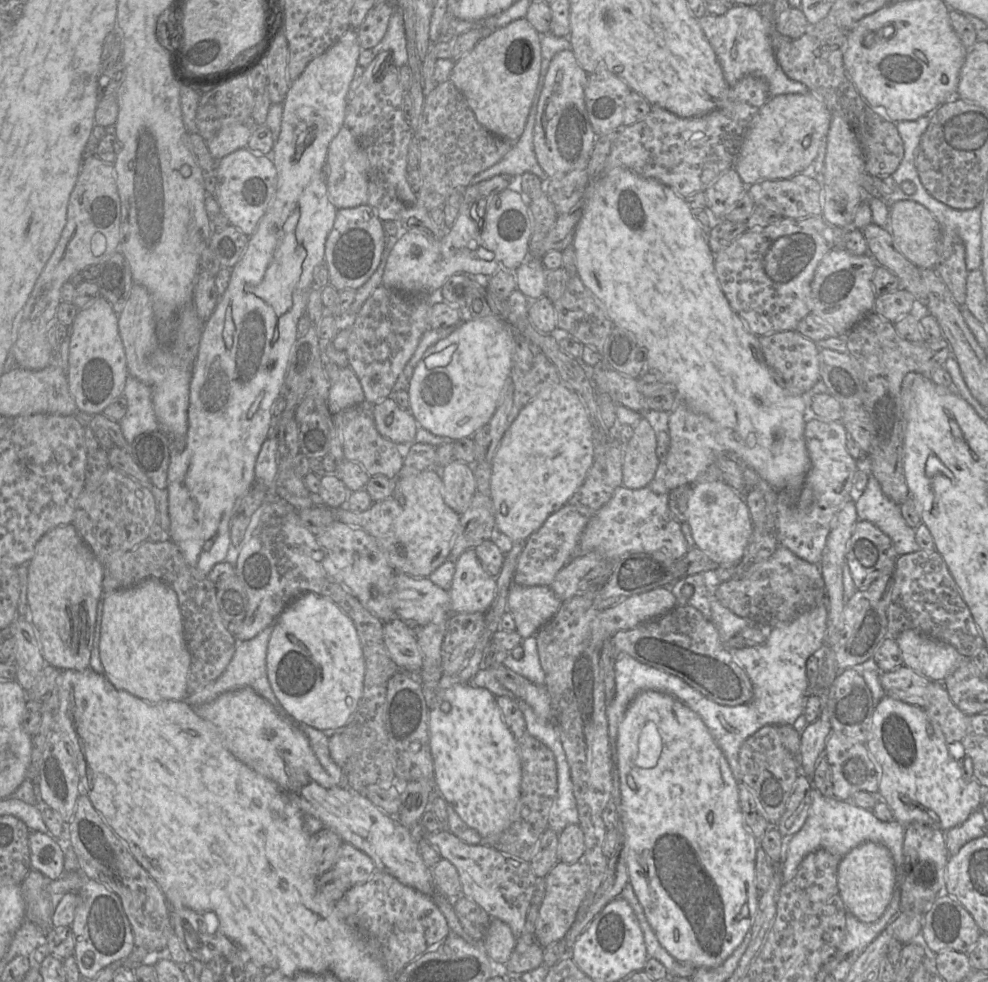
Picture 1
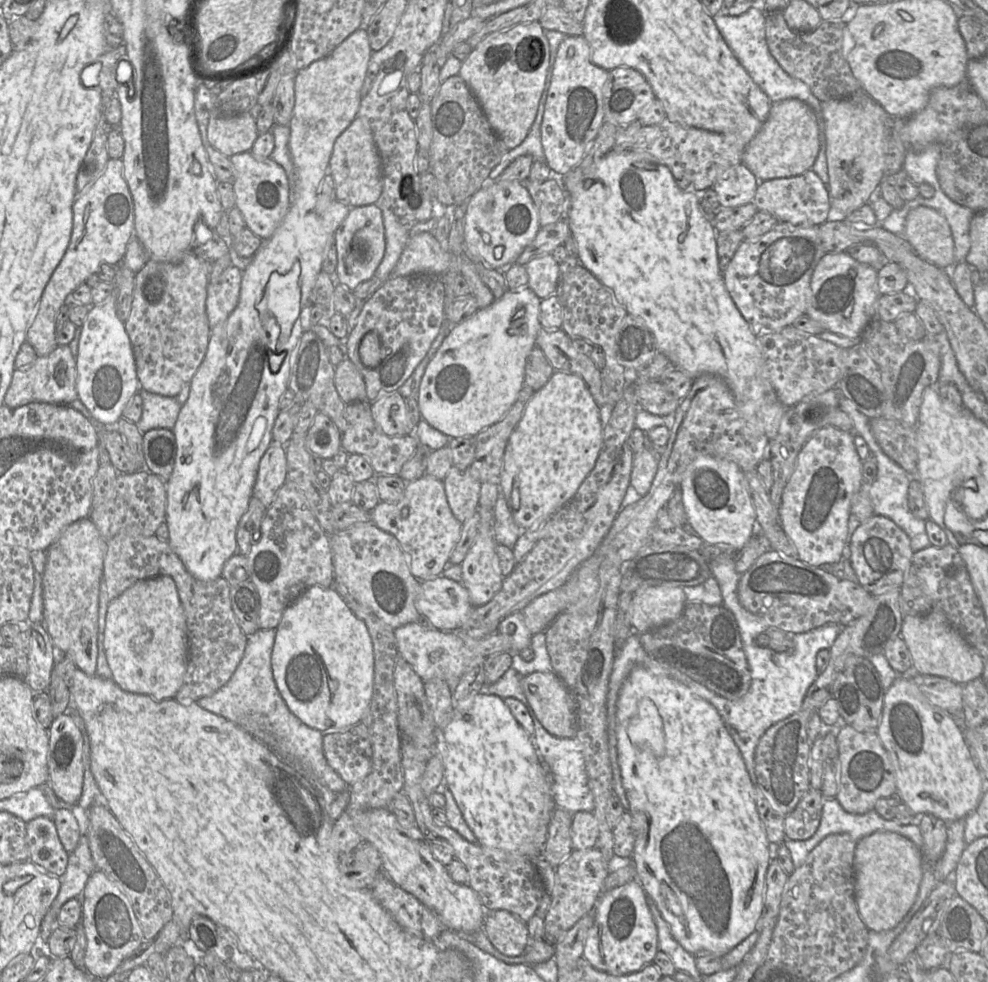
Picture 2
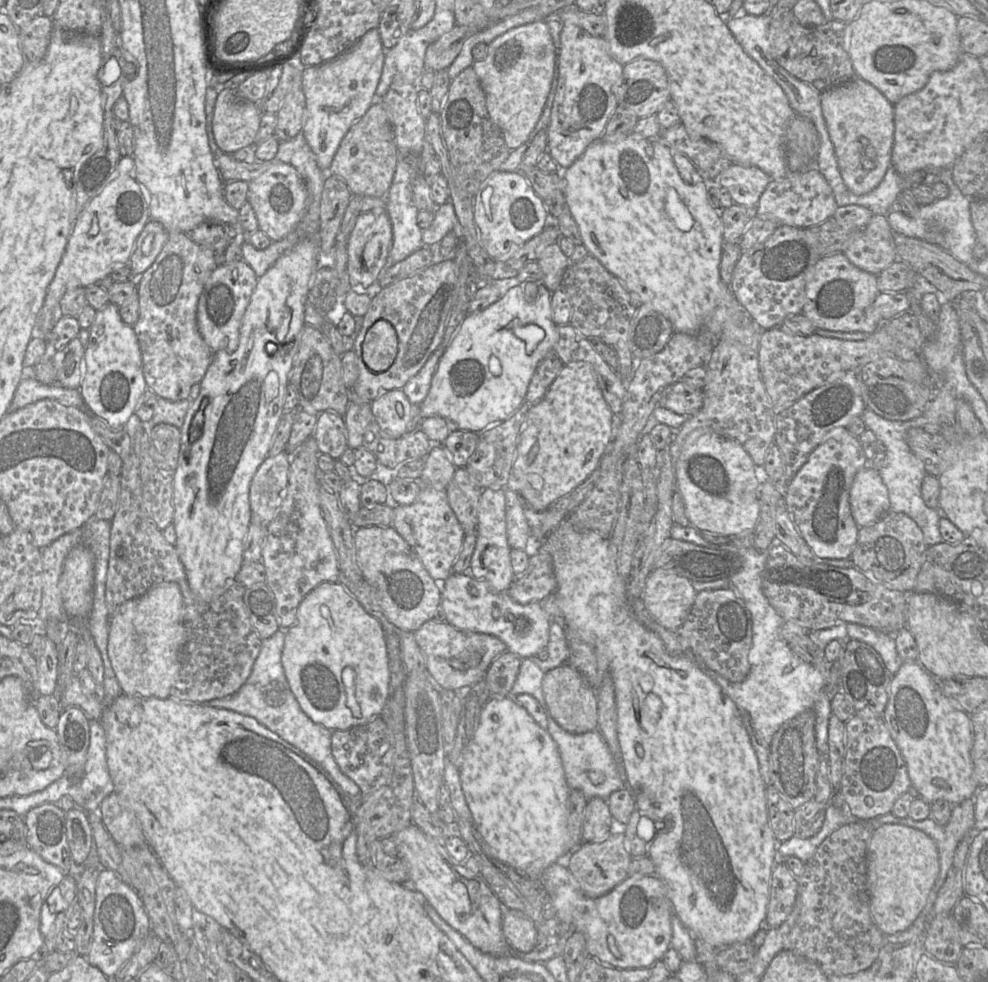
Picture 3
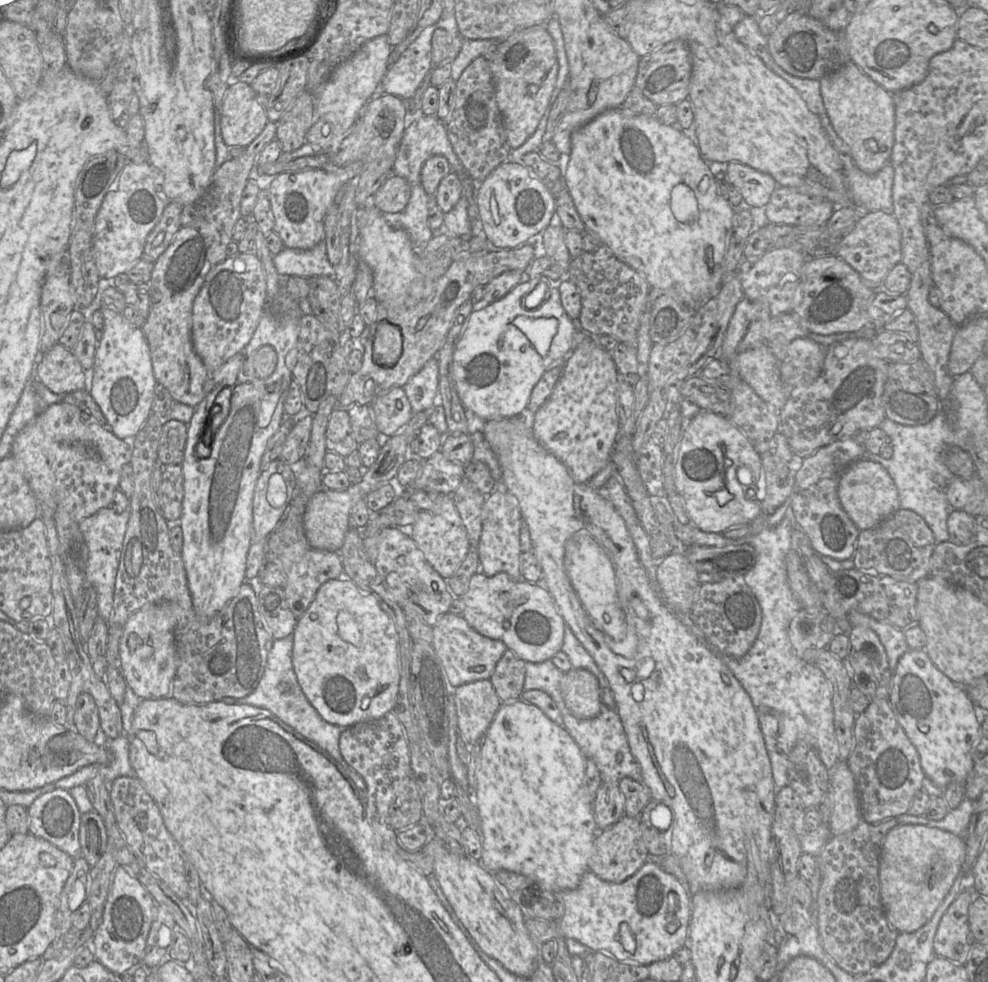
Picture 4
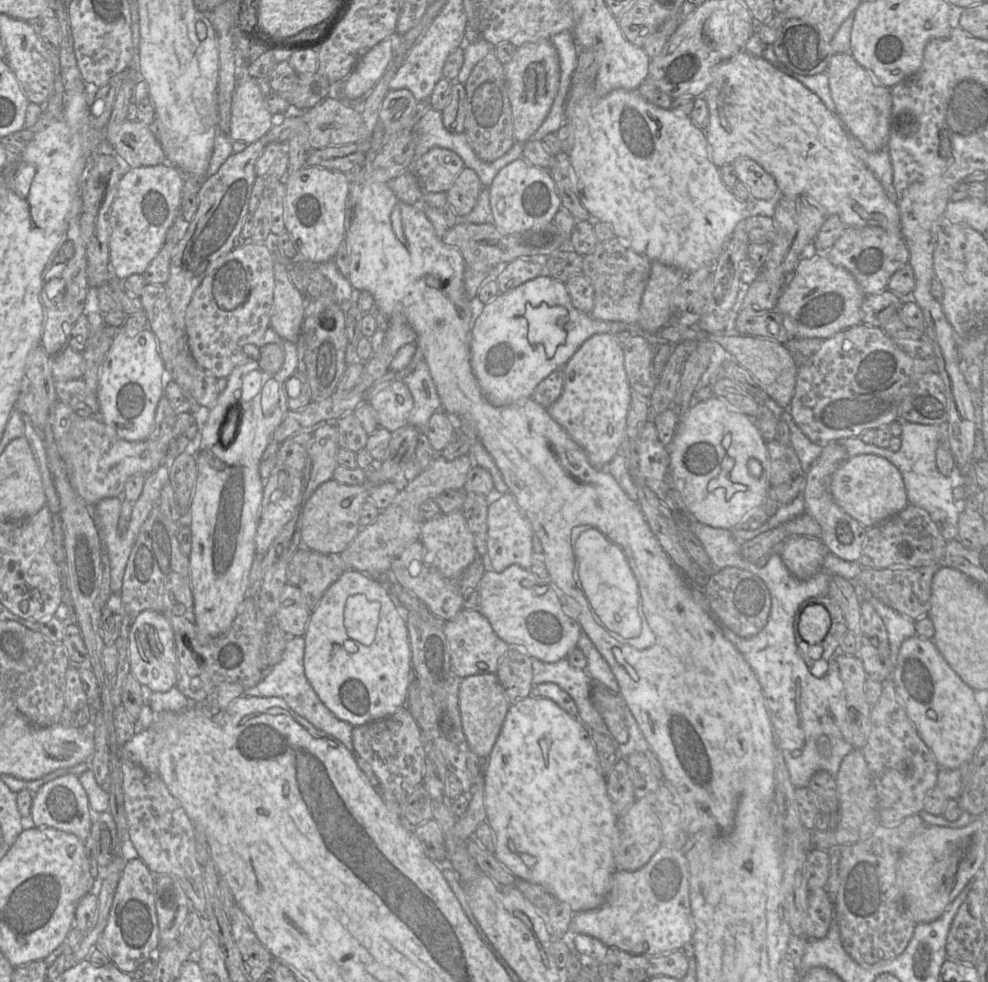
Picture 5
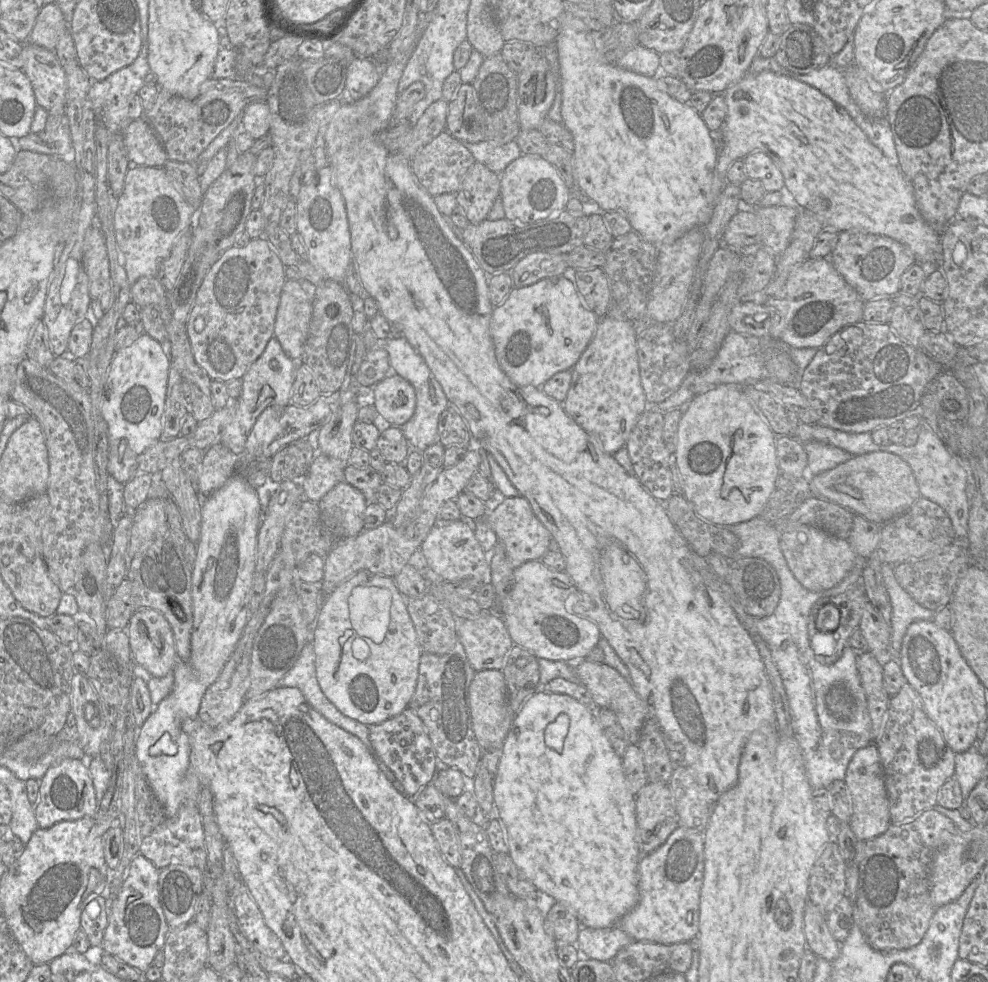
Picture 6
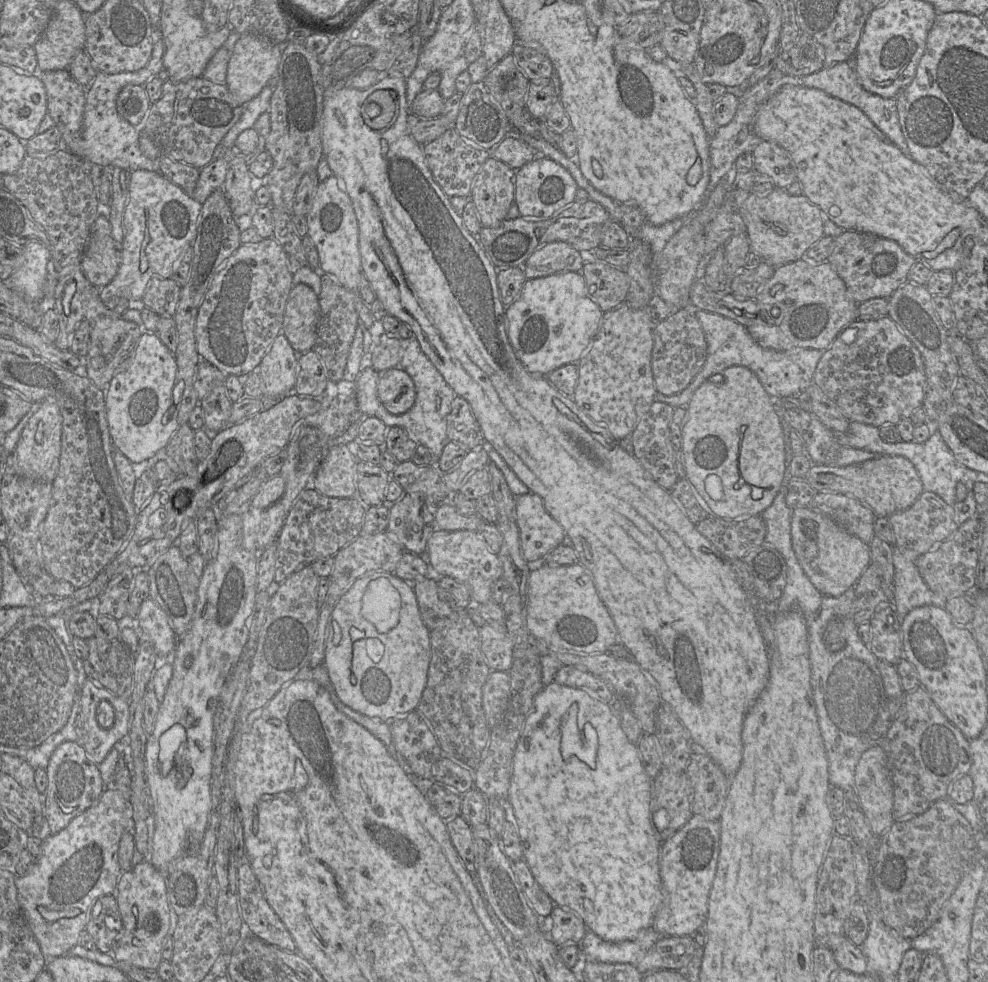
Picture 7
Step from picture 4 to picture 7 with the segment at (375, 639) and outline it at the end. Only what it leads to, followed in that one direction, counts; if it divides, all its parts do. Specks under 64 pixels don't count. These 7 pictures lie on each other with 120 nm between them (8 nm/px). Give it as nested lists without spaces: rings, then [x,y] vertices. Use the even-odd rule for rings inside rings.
[[[367,572],[338,600],[327,625],[324,666],[337,697],[346,706],[382,721],[415,711],[426,686],[430,658],[430,630],[422,621],[413,587],[394,573]],[[331,621],[337,622],[341,629],[341,639],[336,645],[332,641]],[[351,627],[362,630],[366,638],[351,637]]]

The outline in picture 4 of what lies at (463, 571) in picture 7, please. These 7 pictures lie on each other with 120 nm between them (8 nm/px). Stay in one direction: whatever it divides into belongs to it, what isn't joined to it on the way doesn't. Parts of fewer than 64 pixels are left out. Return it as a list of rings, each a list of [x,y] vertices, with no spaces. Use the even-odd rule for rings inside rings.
[[[439,495],[431,510],[420,510],[416,522],[408,529],[429,564],[445,580],[452,577],[470,548],[466,528],[451,495]]]

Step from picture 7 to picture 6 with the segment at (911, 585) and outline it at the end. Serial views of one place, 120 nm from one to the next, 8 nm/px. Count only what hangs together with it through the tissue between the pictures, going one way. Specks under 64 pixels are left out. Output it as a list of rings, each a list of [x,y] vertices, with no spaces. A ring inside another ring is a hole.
[[[884,564],[882,574],[888,590],[891,605],[891,649],[893,658],[899,659],[900,650],[908,627],[916,621],[932,620],[935,611],[918,604],[898,583],[894,564]]]

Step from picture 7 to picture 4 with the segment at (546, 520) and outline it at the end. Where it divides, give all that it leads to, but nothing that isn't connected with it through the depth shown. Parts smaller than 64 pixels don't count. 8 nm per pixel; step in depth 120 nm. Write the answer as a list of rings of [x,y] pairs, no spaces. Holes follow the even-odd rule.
[[[502,484],[486,496],[483,506],[483,524],[477,547],[480,570],[486,576],[505,572],[514,581],[523,580],[520,572],[520,529],[523,524],[518,501]]]

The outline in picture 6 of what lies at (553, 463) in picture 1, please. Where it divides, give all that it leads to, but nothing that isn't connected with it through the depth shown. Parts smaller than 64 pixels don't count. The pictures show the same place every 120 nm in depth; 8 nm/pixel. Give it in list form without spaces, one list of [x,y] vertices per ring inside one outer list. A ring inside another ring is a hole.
[[[607,315],[600,317],[592,340],[571,368],[571,373],[572,377],[566,398],[561,402],[564,411],[584,431],[595,435],[606,453],[613,455],[626,445],[634,425],[648,409],[648,401],[640,378],[637,334],[633,322]]]

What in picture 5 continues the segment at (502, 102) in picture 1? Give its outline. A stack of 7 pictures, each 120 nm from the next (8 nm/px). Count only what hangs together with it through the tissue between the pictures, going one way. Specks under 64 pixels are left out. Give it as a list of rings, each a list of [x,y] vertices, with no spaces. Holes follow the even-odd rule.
[[[550,39],[525,43],[517,47],[513,59],[504,64],[504,70],[515,141],[525,143],[542,125],[557,96],[560,80],[559,56]]]

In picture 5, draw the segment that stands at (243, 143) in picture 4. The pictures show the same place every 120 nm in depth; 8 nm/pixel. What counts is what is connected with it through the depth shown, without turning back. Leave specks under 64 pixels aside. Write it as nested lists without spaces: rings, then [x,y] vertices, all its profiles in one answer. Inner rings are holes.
[[[241,77],[232,95],[229,138],[249,145],[265,136],[274,122],[255,78]]]

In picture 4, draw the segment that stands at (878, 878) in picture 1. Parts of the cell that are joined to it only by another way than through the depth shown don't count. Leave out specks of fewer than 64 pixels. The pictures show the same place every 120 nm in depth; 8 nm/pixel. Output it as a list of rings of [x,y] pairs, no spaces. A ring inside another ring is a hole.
[[[898,824],[885,836],[880,853],[881,900],[889,923],[899,932],[924,926],[963,872],[964,839],[950,832],[919,824]]]

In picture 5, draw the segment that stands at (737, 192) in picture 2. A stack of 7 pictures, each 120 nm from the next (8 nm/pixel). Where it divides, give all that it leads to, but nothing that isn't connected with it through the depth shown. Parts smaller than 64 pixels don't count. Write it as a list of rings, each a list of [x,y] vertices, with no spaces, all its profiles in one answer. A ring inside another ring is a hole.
[[[738,158],[732,165],[738,180],[749,188],[752,198],[768,200],[777,193],[778,186],[773,176],[754,160]]]

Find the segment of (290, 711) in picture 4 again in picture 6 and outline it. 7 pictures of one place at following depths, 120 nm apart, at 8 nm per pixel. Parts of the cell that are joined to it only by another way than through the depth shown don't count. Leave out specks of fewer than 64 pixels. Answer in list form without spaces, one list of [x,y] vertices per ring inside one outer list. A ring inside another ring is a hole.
[[[306,642],[301,653],[286,675],[279,681],[277,687],[295,687],[303,694],[308,705],[324,719],[346,732],[356,736],[363,743],[370,746],[369,727],[357,720],[344,715],[323,693],[316,675],[315,652],[312,642]]]

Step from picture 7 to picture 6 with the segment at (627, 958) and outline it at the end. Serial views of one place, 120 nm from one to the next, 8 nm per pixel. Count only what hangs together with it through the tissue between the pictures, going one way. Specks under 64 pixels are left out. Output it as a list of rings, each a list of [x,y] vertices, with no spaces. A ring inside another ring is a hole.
[[[616,926],[603,929],[582,927],[576,942],[582,957],[598,961],[611,961],[634,940]]]

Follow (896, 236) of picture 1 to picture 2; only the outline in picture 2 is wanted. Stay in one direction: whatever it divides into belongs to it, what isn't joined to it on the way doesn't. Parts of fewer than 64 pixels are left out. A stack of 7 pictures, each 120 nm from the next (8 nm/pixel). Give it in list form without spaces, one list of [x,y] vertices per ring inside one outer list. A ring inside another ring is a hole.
[[[926,206],[912,209],[906,217],[903,237],[925,261],[941,269],[951,269],[957,264],[951,229],[936,210]]]

